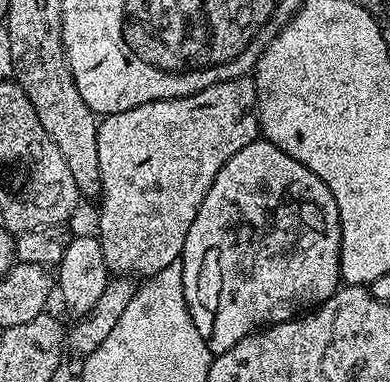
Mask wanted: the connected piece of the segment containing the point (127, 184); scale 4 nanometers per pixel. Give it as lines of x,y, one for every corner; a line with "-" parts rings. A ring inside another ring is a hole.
250,77
208,85
200,93
164,101
148,101
136,109
105,116
98,125
98,152
102,162
102,224
96,236
109,274
114,277
149,277
182,258
184,241
196,213
216,181
216,173
244,145
259,138
258,94

